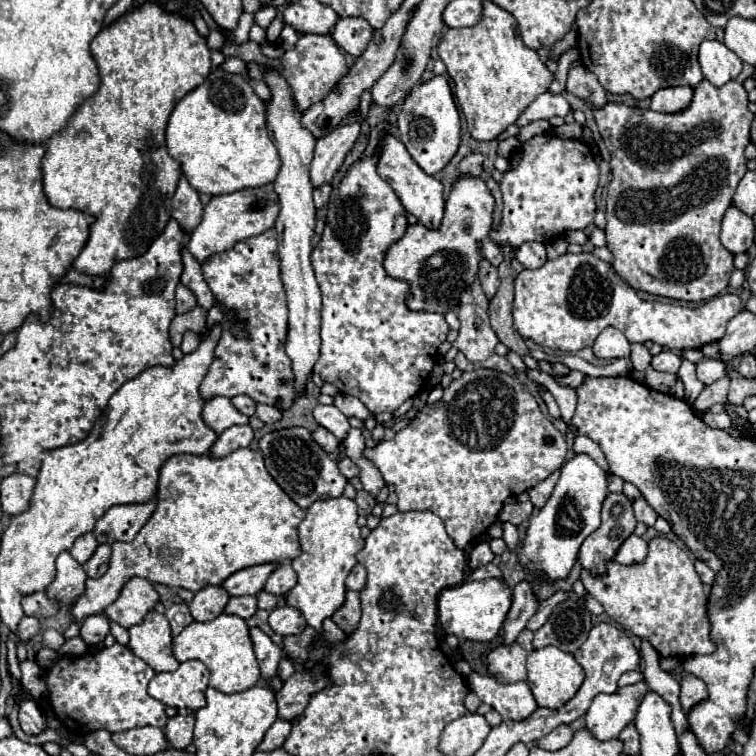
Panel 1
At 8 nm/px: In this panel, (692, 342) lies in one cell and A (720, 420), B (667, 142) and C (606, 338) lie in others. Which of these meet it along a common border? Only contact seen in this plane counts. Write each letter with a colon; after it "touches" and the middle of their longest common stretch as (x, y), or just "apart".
A: apart
B: touches (623, 278)
C: touches (616, 328)

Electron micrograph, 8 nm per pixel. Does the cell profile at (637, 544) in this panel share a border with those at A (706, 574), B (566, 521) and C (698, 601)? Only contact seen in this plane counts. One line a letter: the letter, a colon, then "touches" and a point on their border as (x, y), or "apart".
A: apart
B: apart
C: touches (634, 564)

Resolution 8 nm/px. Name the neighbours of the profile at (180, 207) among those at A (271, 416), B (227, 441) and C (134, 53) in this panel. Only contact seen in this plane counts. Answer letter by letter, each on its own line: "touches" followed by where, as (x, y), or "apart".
A: apart
B: apart
C: touches (172, 195)

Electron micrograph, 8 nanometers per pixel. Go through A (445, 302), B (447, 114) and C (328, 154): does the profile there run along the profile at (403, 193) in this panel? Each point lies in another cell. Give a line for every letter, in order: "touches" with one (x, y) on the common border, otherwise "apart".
A: touches (441, 222)
B: touches (412, 157)
C: apart

